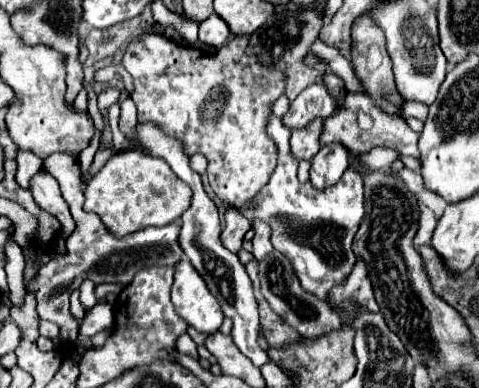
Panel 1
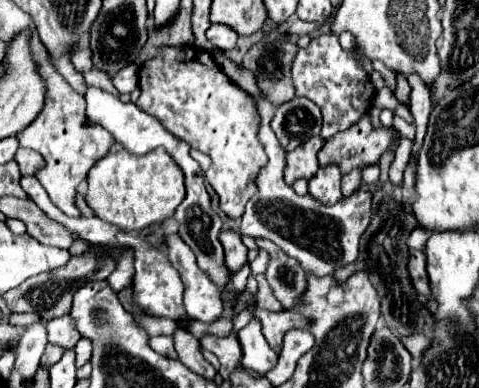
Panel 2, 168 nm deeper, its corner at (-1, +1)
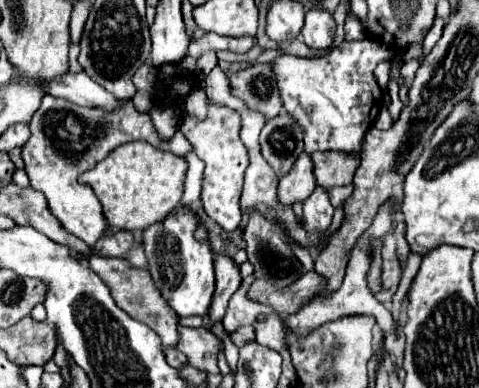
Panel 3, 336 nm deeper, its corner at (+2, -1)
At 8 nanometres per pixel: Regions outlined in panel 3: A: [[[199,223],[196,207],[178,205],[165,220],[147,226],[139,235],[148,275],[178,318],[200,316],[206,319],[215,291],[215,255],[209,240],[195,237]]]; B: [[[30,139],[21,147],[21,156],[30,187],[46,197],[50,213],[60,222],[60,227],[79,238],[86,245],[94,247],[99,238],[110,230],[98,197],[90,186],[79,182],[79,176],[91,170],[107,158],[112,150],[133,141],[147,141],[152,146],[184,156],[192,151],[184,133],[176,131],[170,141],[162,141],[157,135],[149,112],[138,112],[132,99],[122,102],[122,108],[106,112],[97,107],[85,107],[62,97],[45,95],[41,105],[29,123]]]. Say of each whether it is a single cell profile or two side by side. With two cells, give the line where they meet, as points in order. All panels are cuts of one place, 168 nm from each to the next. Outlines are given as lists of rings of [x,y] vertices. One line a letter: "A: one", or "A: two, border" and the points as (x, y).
A: one
B: one

